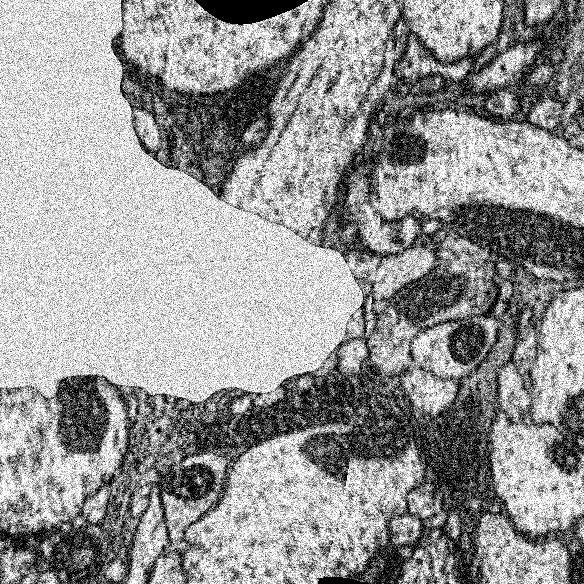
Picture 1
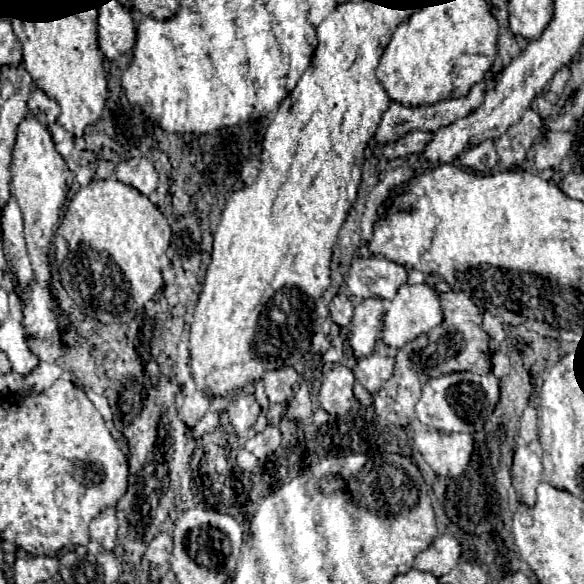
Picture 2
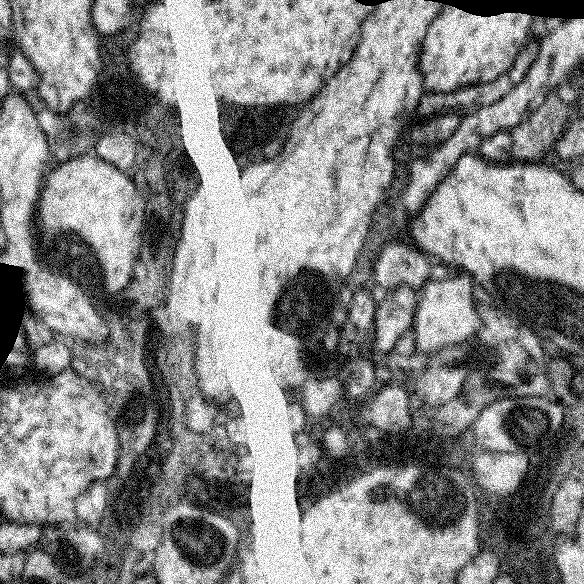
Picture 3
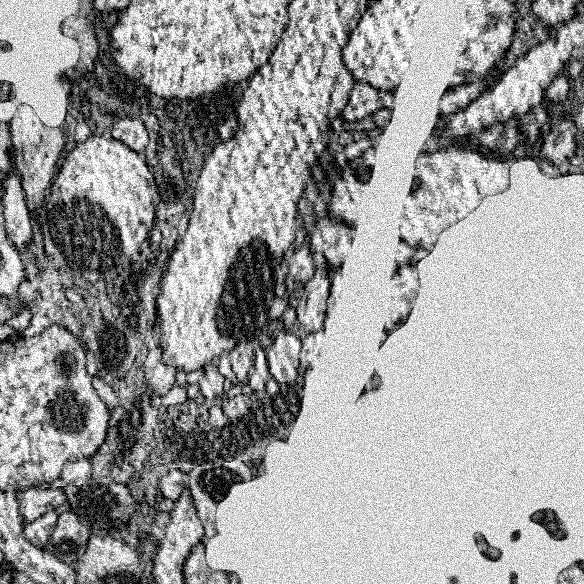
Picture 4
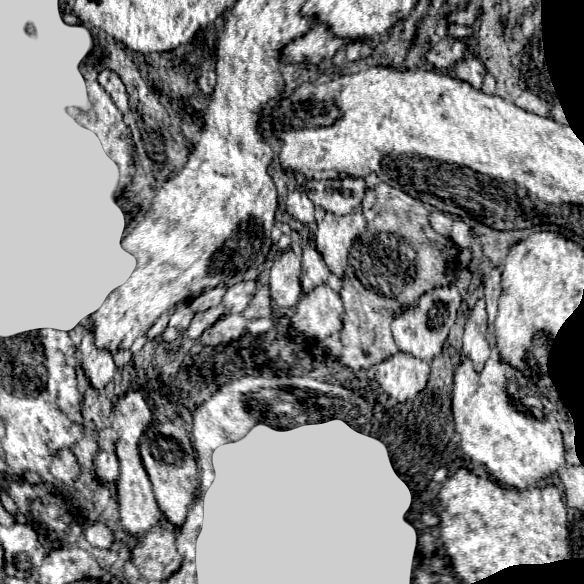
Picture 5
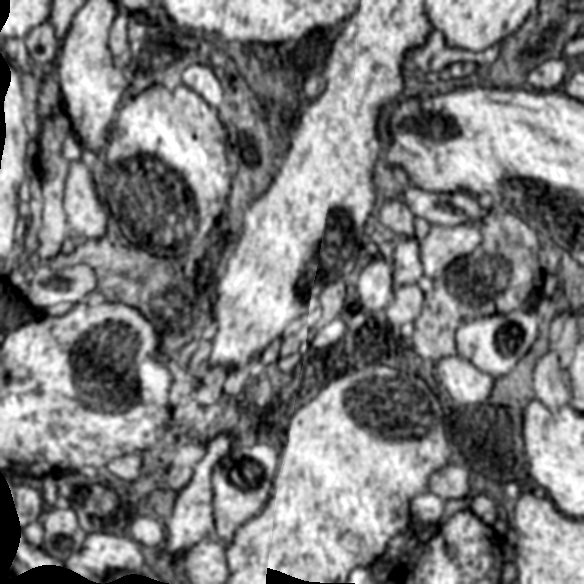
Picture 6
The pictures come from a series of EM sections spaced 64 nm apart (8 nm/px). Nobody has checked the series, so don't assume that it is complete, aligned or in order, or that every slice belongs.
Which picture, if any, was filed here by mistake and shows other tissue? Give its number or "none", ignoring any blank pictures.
none

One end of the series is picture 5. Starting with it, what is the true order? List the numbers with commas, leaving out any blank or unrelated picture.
5, 6, 1, 4, 2, 3

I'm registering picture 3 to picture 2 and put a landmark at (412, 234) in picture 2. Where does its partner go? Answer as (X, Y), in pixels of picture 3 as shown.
(440, 224)

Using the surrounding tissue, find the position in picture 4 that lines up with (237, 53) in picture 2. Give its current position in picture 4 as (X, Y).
(216, 25)

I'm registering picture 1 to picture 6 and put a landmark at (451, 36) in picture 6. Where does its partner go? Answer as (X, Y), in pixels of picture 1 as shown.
(422, 46)

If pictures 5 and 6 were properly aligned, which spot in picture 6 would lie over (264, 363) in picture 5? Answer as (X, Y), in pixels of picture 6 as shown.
(360, 358)

